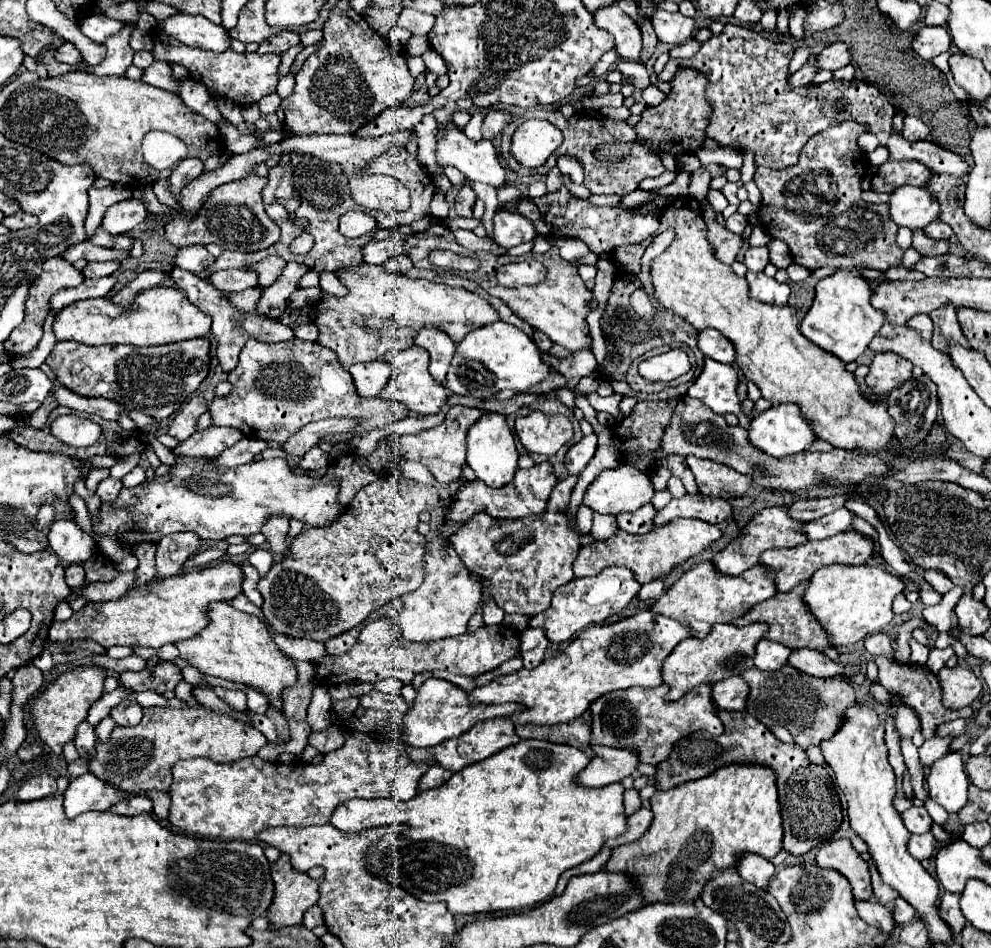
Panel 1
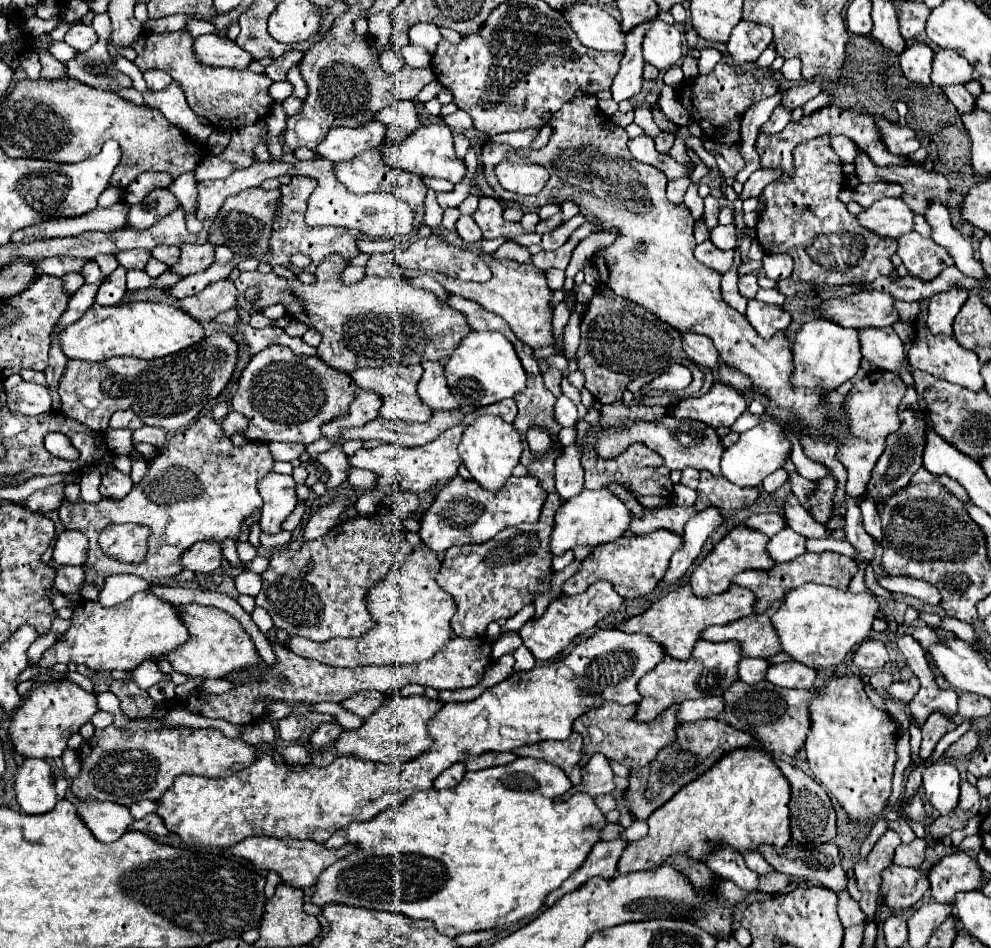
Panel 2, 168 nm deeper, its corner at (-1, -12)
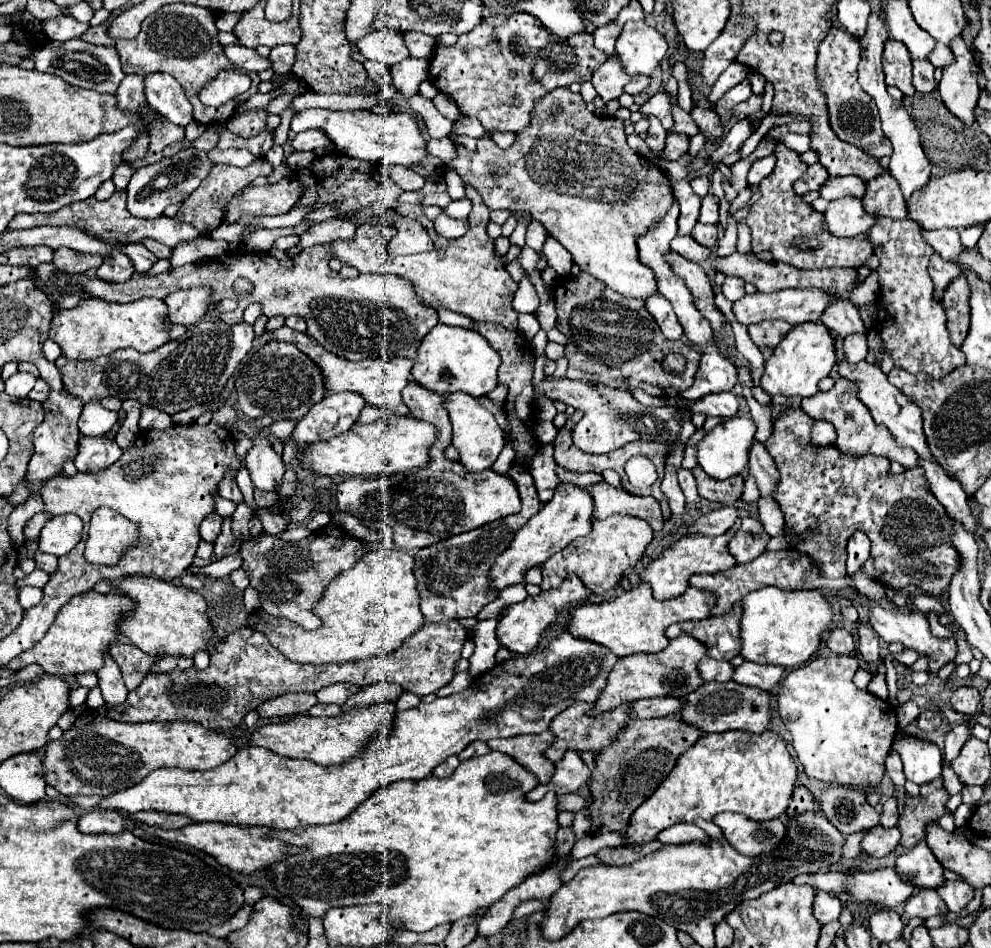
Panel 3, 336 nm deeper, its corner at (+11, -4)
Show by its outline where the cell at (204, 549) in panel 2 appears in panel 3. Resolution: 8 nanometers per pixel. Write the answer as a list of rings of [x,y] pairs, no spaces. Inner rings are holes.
[[[213,512],[211,516],[207,516],[207,518],[201,522],[201,526],[199,526],[199,536],[201,536],[201,540],[205,540],[205,542],[215,542],[215,538],[217,538],[217,534],[219,534],[219,530],[221,530],[221,524],[223,524],[223,518],[221,518],[217,512]]]

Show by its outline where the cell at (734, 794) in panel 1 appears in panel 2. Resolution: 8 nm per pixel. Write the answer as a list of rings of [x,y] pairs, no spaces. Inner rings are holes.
[[[737,748],[723,756],[711,772],[705,772],[699,780],[687,784],[687,788],[681,788],[663,808],[657,808],[649,816],[647,838],[631,842],[625,848],[617,870],[621,874],[651,870],[661,866],[671,854],[703,856],[705,860],[713,842],[727,842],[739,852],[757,850],[761,844],[773,844],[781,850],[787,838],[791,838],[789,788],[787,778],[765,752],[761,754],[757,748]]]

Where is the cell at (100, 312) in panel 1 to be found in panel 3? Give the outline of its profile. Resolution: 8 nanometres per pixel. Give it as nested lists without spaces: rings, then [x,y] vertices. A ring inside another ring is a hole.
[[[99,298],[81,300],[71,310],[61,310],[53,316],[49,338],[61,346],[65,358],[91,360],[97,356],[109,356],[119,348],[135,348],[137,352],[151,352],[169,342],[171,332],[169,308],[163,300],[141,298],[129,304],[113,304]]]

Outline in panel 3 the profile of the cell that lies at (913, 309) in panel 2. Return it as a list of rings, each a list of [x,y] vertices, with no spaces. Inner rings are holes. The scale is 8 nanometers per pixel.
[[[933,254],[931,256],[931,262],[929,262],[929,276],[933,280],[933,286],[935,286],[935,302],[941,302],[943,300],[943,294],[947,290],[947,286],[959,276],[959,268],[955,268],[953,264],[947,264],[939,254]]]

